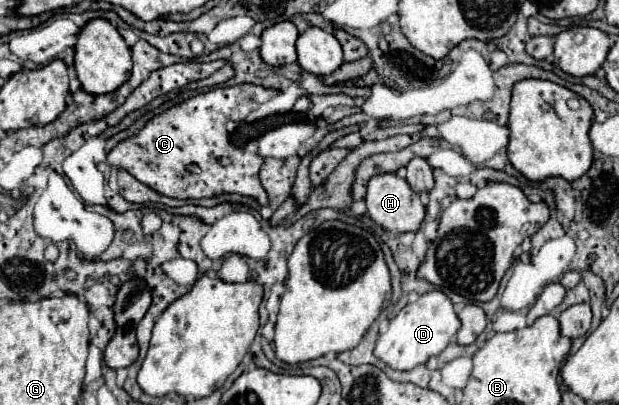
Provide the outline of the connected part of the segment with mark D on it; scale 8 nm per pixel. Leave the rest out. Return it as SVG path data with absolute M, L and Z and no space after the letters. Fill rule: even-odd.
M429 291L409 301L399 315L395 315L389 323L389 329L379 335L375 345L375 355L385 361L389 367L407 371L421 363L427 363L433 355L439 355L451 341L455 341L455 333L461 323L453 309L451 299L443 291Z

